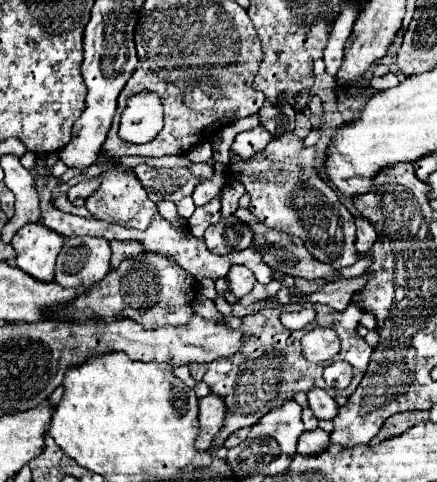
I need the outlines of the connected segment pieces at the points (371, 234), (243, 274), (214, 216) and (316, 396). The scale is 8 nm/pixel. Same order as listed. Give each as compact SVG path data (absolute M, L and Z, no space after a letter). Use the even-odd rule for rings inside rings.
M356 216L356 250L360 254L364 254L368 248L372 248L372 244L376 242L376 230L372 228L372 224L368 220L364 220L362 216Z
M232 266L230 272L226 274L226 282L228 282L230 292L236 298L242 298L252 290L252 286L256 284L256 278L246 266Z
M220 198L210 200L210 204L200 206L194 210L194 214L188 218L188 228L196 238L202 238L206 228L216 224L220 220Z
M312 388L308 392L308 402L310 402L310 408L318 420L332 420L336 416L338 404L334 402L334 398L326 390Z

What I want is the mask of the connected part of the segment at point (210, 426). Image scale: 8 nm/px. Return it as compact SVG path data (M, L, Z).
M208 394L206 398L200 398L200 436L196 440L196 448L208 450L212 446L214 436L224 426L226 418L226 404L220 396Z

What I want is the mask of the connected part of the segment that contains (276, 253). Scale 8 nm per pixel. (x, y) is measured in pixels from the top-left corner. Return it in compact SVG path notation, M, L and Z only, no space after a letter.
M238 208L234 212L234 216L242 218L248 226L254 228L254 246L260 248L262 256L264 256L264 262L272 268L272 270L280 270L284 274L290 274L290 276L300 276L300 278L306 278L306 280L316 280L316 278L332 278L334 270L332 266L324 264L324 262L318 262L316 258L310 256L310 252L306 250L304 242L296 236L290 236L290 234L284 234L284 232L278 232L274 228L268 228L264 226L260 220L256 220L256 216L248 210L248 208Z

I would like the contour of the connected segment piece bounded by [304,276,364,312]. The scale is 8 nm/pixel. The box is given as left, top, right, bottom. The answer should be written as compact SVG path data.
M362 276L350 278L350 280L336 280L336 282L324 284L320 290L306 295L304 300L311 303L326 304L326 306L342 312L350 304L350 298L356 292L356 288L360 288L362 284L364 284Z

